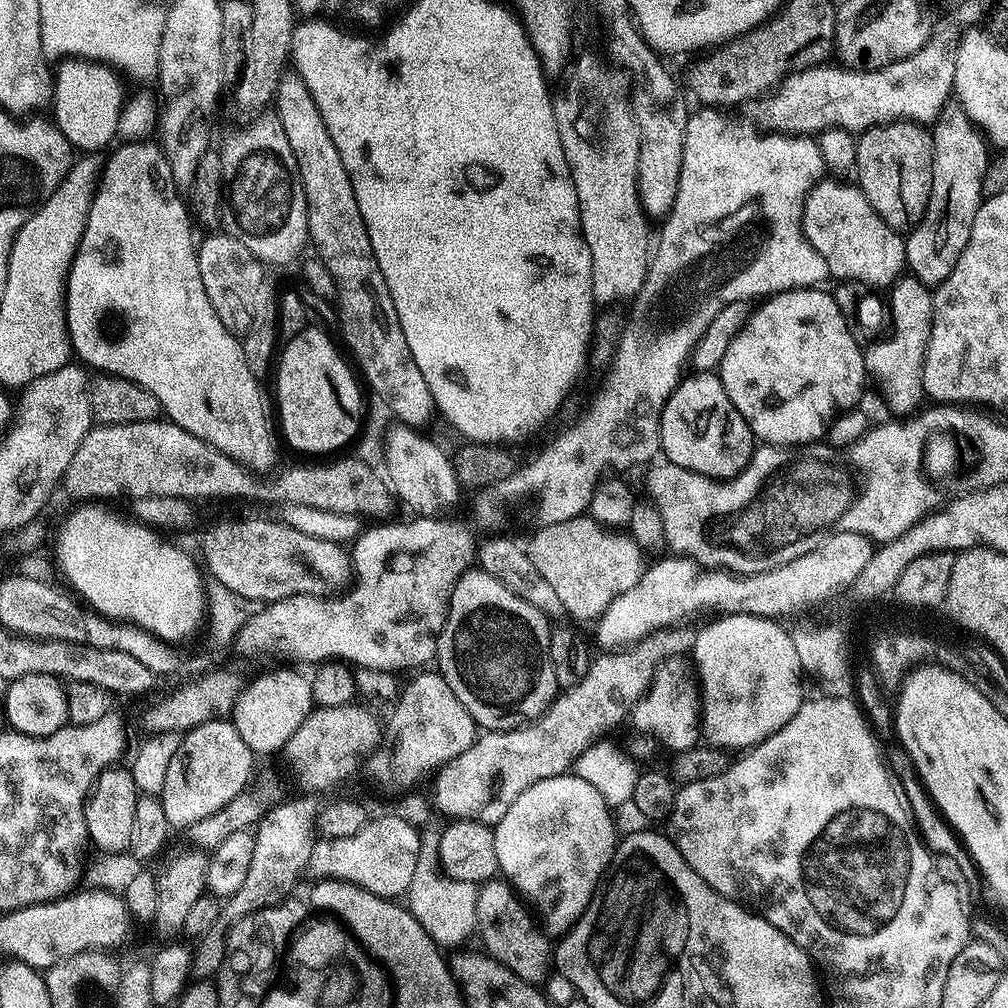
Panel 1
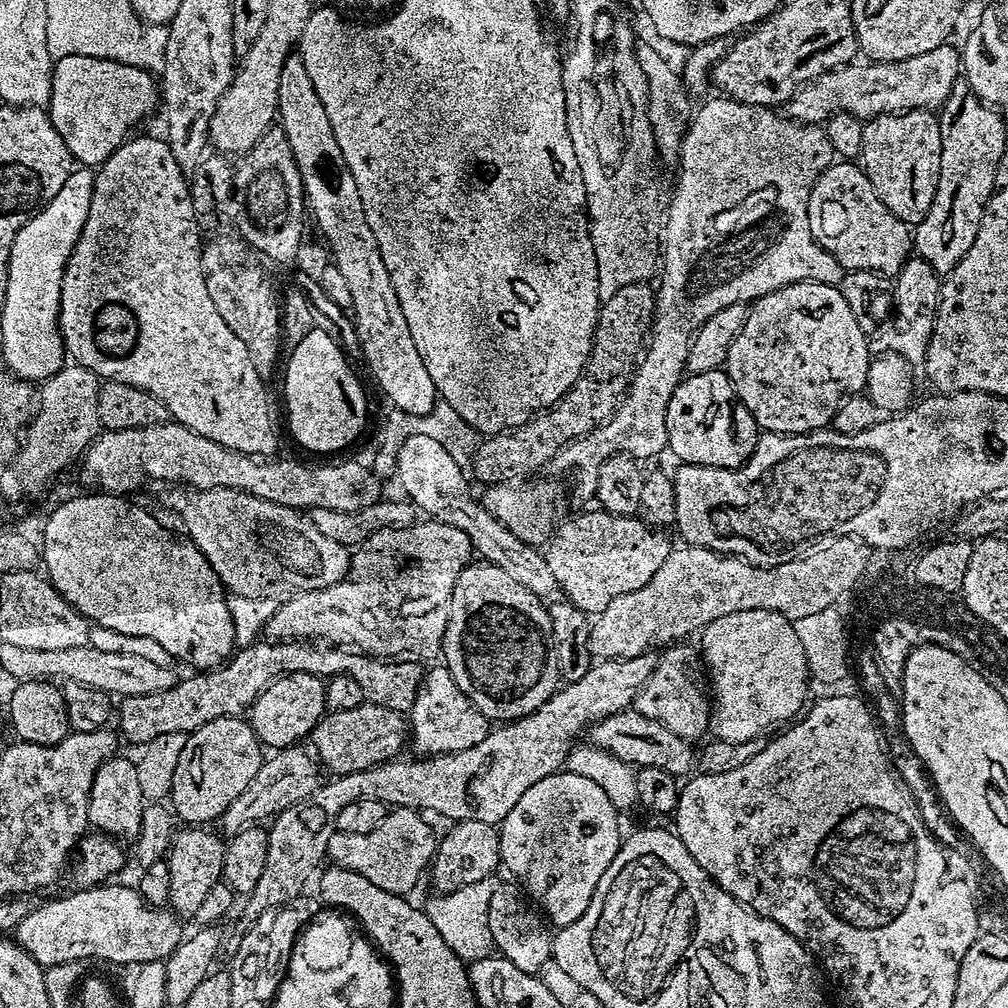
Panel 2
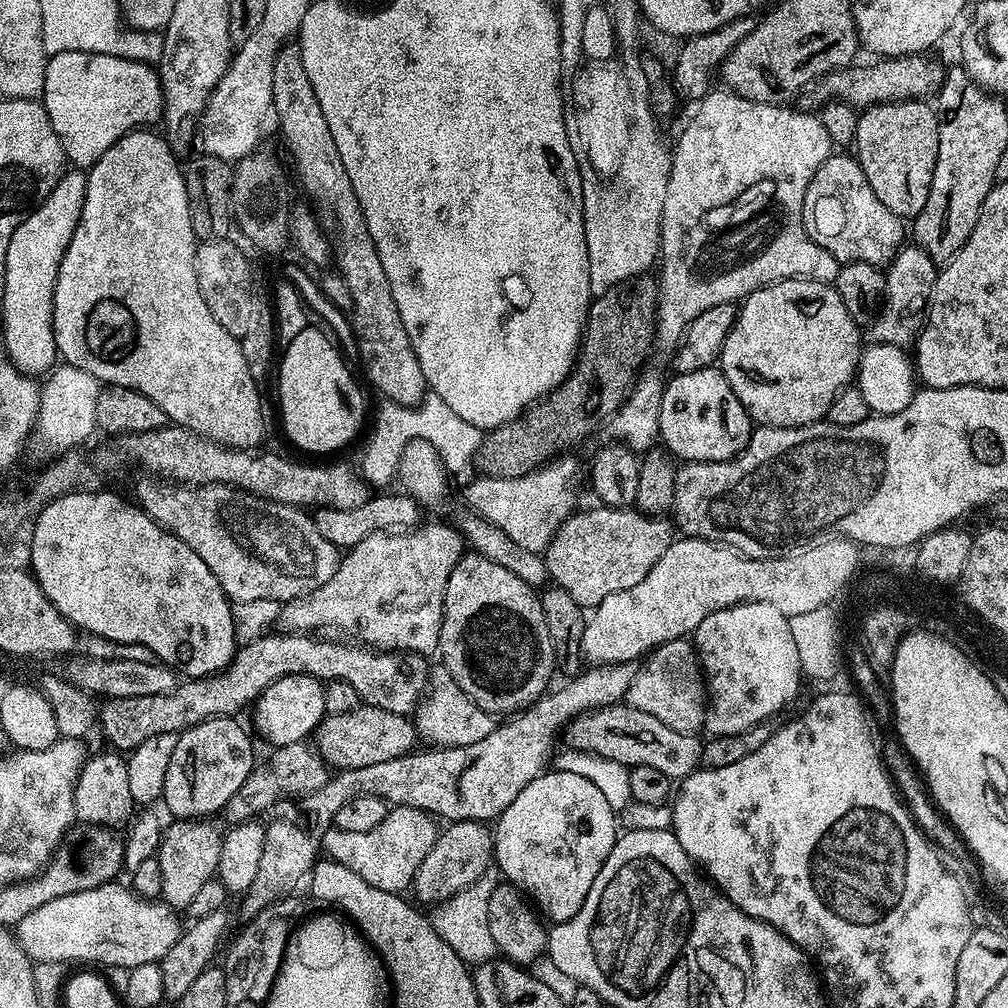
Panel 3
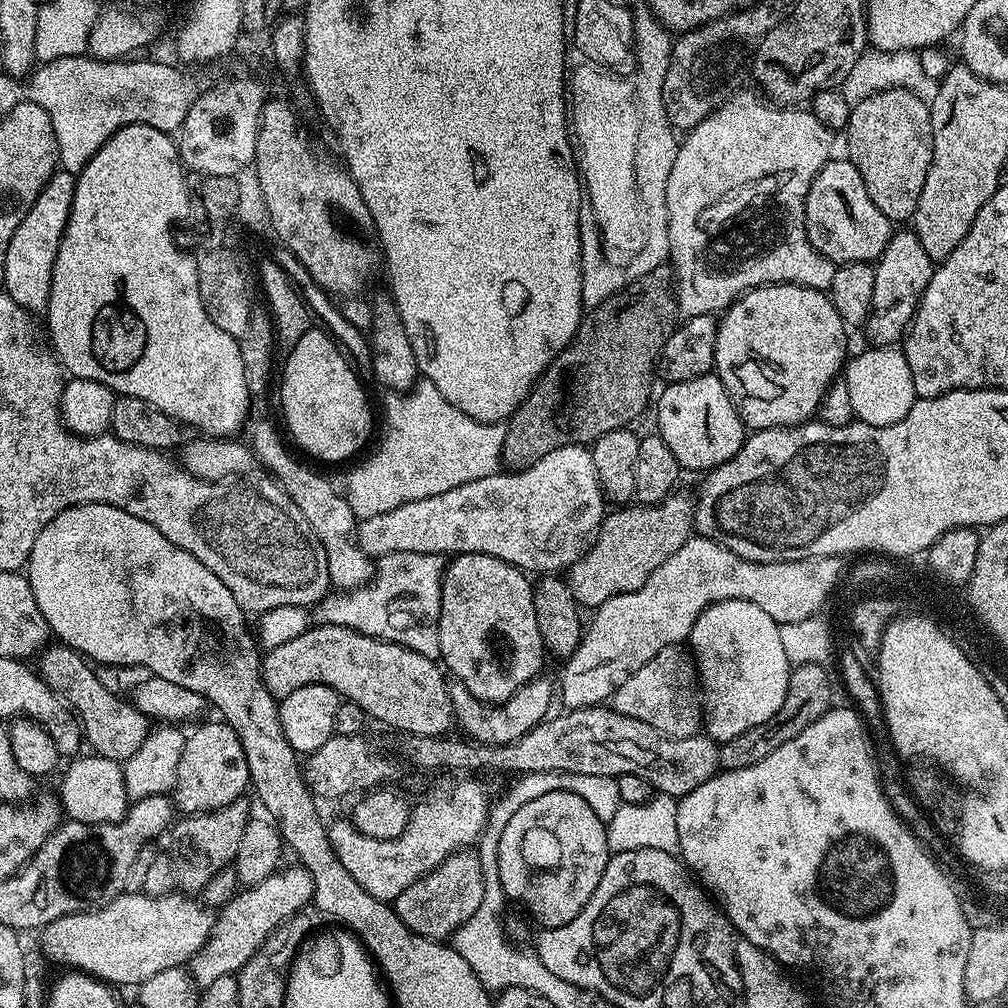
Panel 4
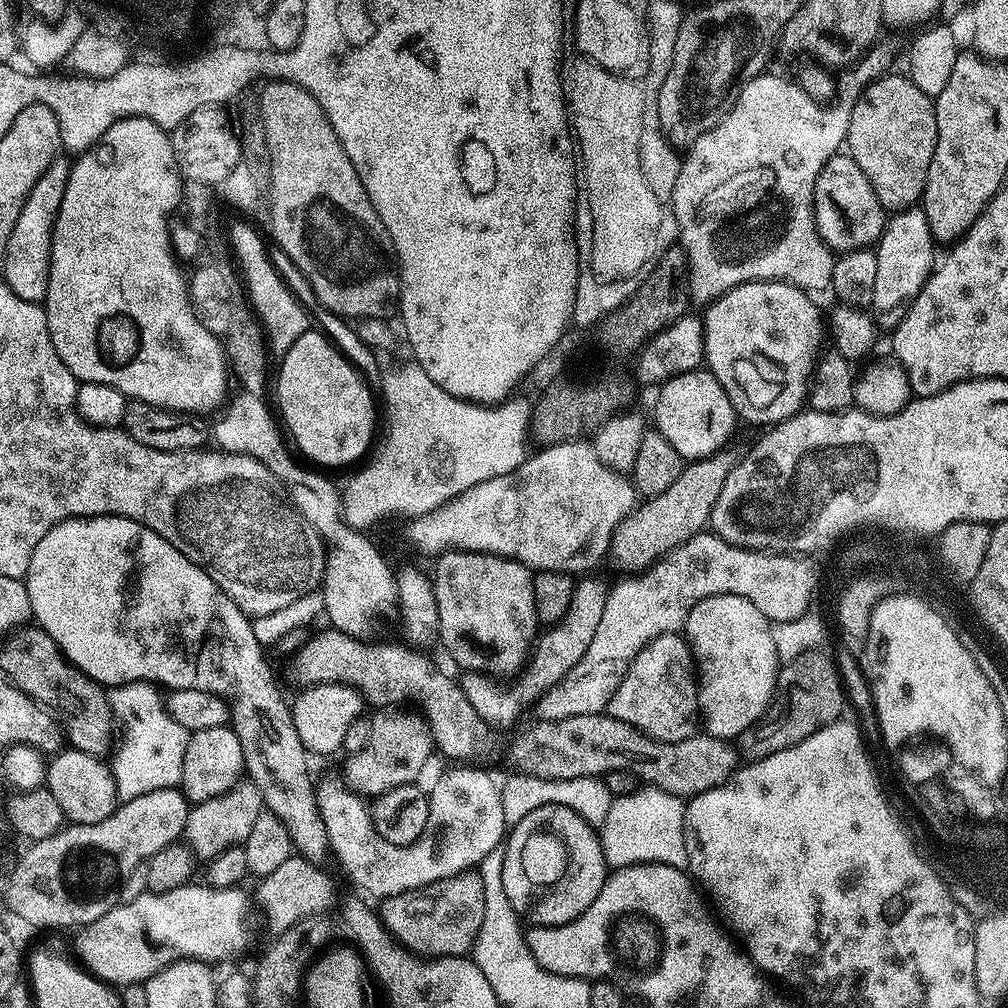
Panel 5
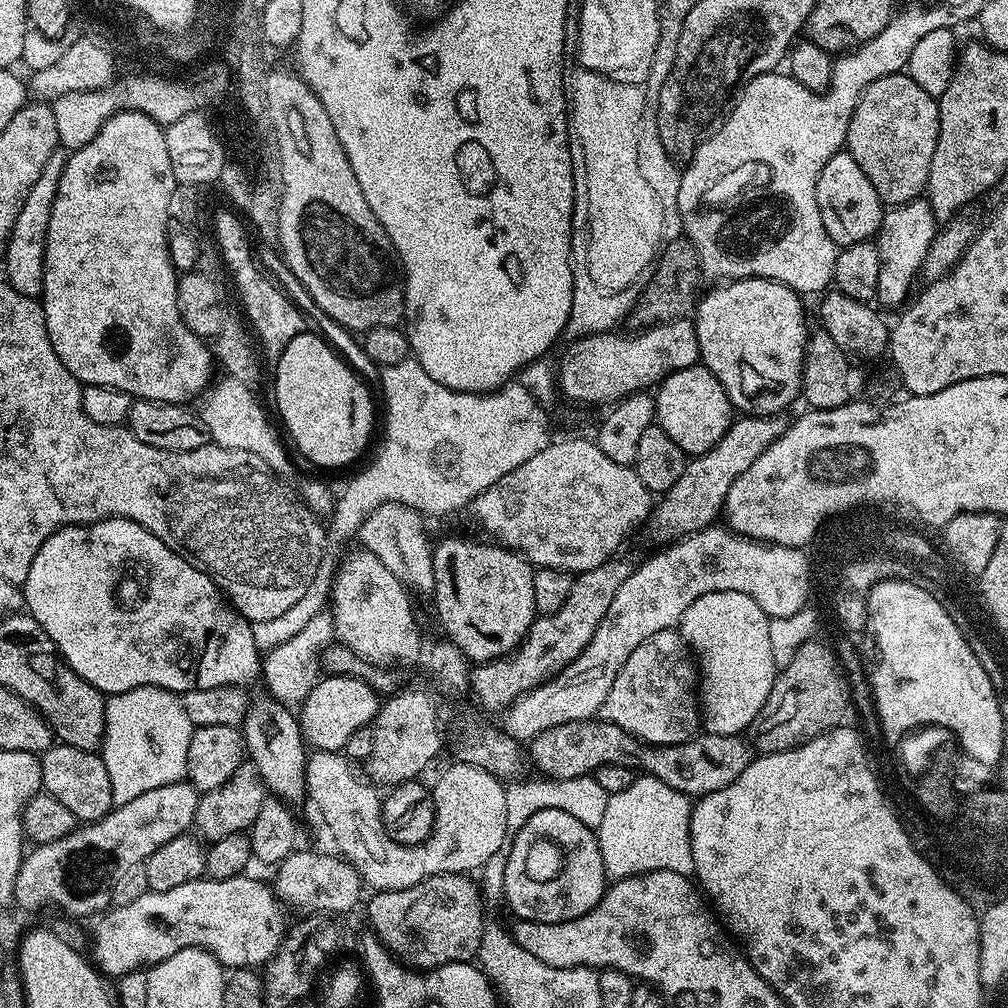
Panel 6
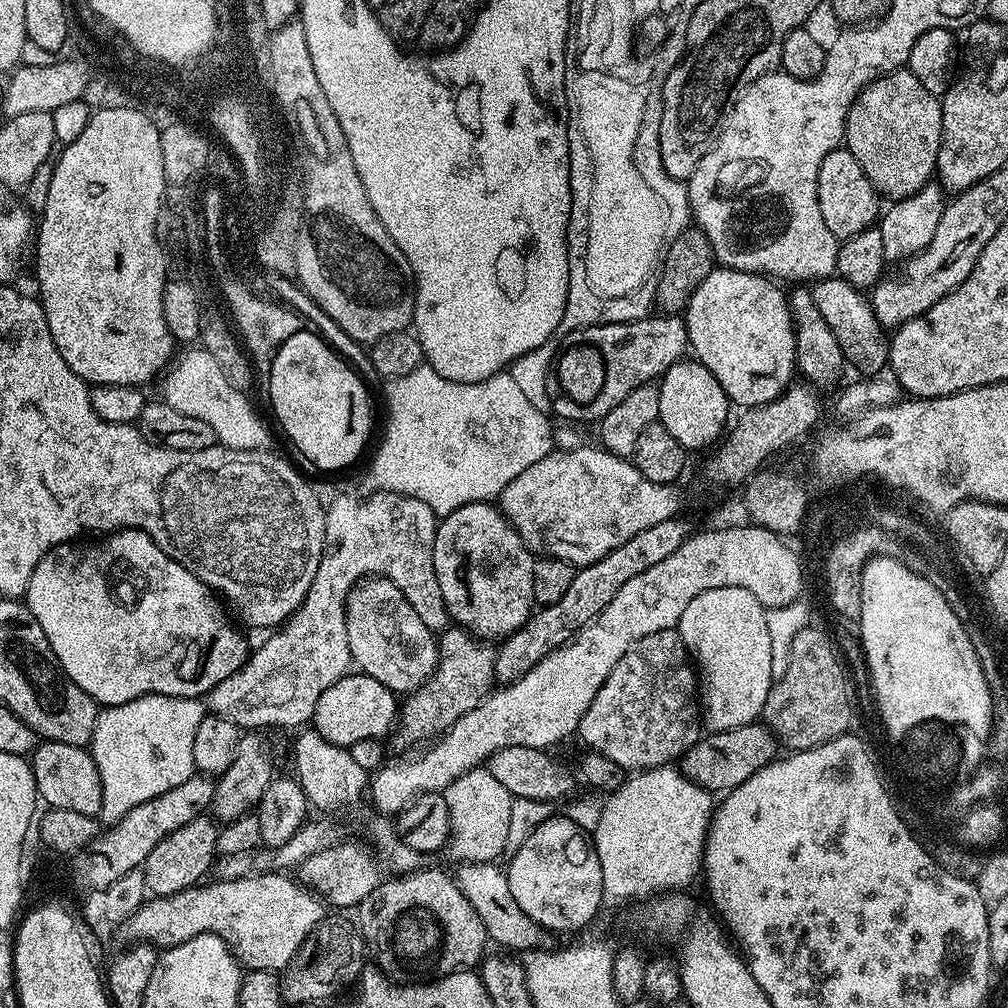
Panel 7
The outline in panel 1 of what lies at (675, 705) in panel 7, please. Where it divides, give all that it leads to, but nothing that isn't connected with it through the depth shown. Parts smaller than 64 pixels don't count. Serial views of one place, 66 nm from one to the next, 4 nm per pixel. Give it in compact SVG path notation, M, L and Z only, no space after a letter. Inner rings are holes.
M669 655L660 663L647 694L630 713L631 723L636 723L638 731L665 744L672 754L697 747L702 740L702 697L698 673L691 659L683 660L676 655Z

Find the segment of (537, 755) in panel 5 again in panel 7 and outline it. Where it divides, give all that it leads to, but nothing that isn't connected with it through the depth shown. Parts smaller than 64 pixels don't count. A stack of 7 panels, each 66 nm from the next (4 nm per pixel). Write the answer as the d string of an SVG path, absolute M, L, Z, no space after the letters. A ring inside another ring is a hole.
M753 722L738 726L729 732L713 732L705 735L689 752L678 761L678 767L695 784L713 794L727 794L733 788L742 786L750 774L762 770L777 759L778 741L763 723Z

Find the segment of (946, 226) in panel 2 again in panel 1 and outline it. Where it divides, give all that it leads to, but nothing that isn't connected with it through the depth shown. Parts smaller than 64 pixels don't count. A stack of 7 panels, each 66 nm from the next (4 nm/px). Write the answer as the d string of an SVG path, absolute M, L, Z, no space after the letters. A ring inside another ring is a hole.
M949 102L938 114L931 125L932 134L932 189L926 214L920 223L907 233L904 242L904 259L906 268L913 276L929 286L939 286L954 270L962 250L966 250L966 242L970 242L970 230L974 226L974 214L978 214L982 197L982 178L988 169L990 145L983 132L972 123L972 120L962 110L959 102Z

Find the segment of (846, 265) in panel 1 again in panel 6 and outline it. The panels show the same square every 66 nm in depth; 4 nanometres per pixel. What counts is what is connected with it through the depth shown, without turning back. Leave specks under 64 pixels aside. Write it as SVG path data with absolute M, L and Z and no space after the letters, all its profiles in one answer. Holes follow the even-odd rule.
M846 150L836 152L822 166L822 174L818 174L816 197L818 214L822 214L822 226L826 226L826 234L830 234L836 245L872 240L879 233L885 205L878 190L870 186L870 178L862 174L862 166L858 166L858 162L854 162Z

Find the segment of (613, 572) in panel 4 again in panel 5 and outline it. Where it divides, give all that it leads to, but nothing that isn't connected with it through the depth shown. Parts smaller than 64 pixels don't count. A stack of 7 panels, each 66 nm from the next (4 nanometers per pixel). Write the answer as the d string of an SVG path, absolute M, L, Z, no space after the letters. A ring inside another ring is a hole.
M721 450L706 460L685 463L678 478L662 494L647 497L617 526L612 535L610 560L624 574L639 574L645 568L651 568L691 536L697 536L709 527L712 507L718 500L718 494L722 494L722 482L726 482L734 463L734 456L730 453Z

